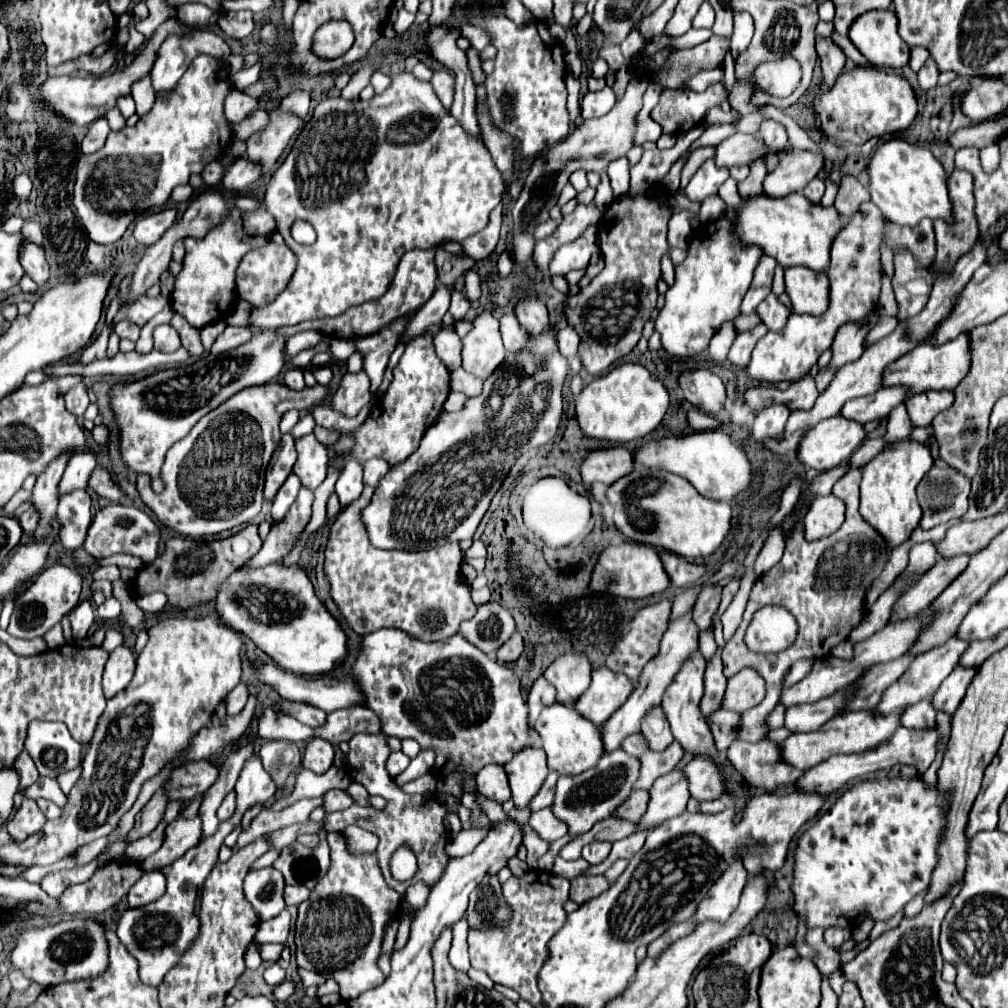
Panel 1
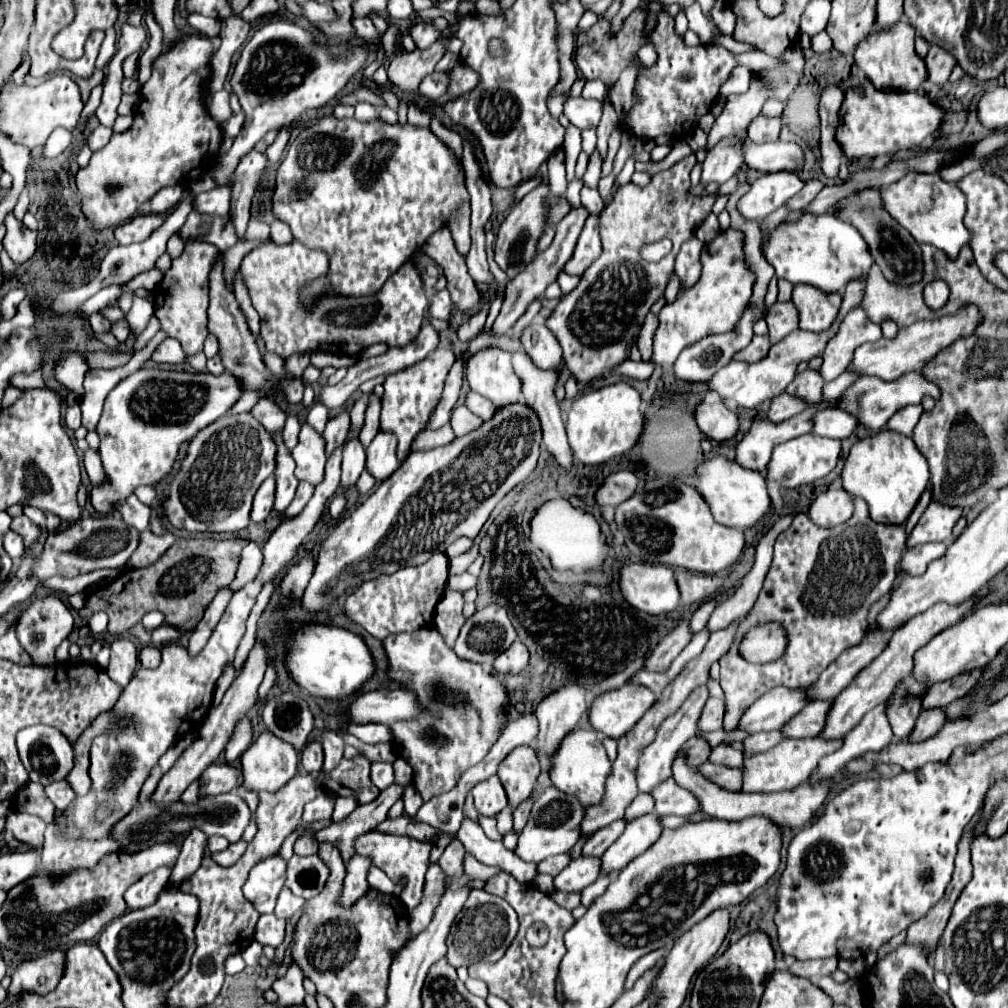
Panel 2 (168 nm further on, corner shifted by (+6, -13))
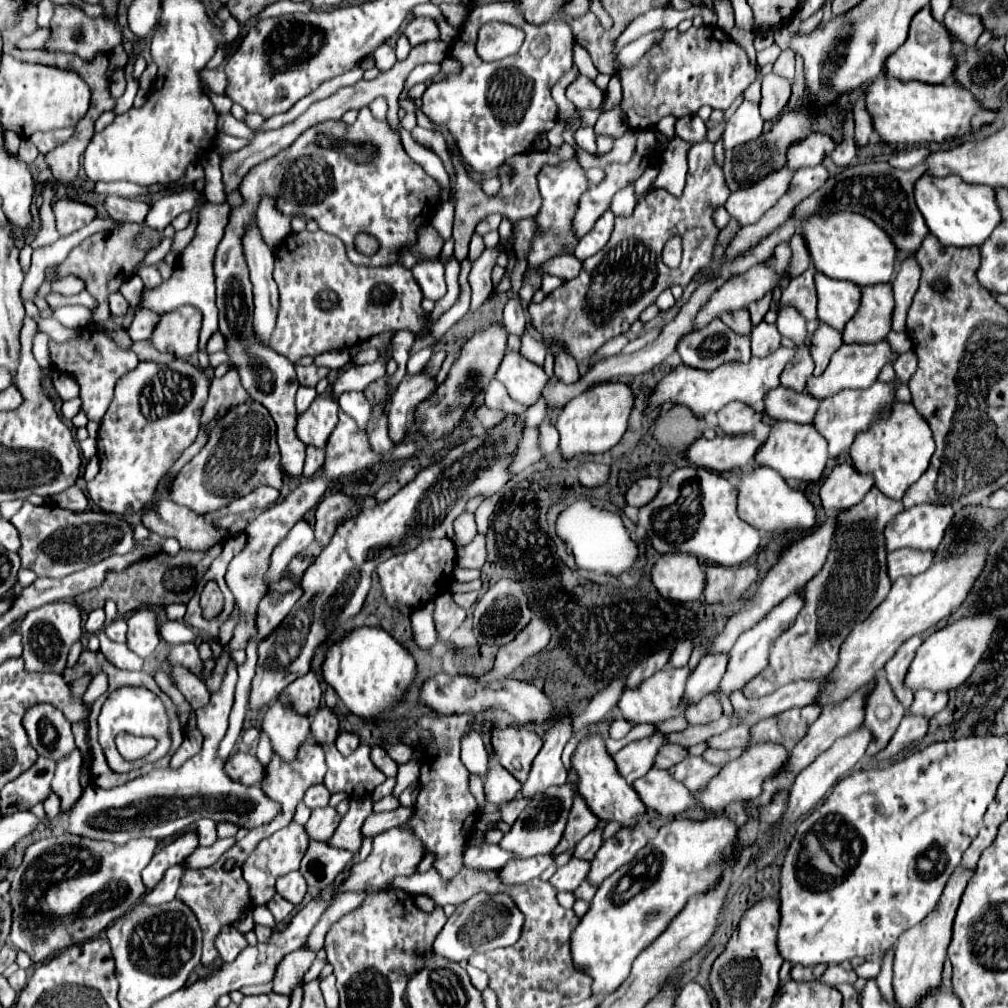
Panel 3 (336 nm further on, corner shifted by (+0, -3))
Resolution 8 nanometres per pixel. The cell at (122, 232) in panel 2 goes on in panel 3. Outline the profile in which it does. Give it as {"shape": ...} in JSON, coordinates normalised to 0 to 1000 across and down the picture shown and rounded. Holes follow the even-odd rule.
{"shape":[[[109,193],[103,199],[103,205],[111,217],[119,217],[119,219],[127,219],[127,221],[143,221],[143,217],[149,209],[147,201],[131,199],[131,197],[117,195],[117,193]]]}

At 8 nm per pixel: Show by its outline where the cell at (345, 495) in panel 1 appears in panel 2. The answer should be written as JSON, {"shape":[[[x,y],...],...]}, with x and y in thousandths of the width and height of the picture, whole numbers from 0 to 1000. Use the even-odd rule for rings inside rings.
{"shape":[[[355,436],[347,438],[341,445],[341,453],[339,453],[339,477],[337,477],[337,487],[345,487],[347,483],[353,481],[357,469],[361,467],[361,455],[363,455],[363,447],[357,441]]]}

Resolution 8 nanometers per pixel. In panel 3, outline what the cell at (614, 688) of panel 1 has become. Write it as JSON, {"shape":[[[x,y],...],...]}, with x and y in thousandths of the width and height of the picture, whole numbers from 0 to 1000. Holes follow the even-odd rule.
{"shape":[[[659,662],[657,666],[643,672],[633,684],[621,684],[617,693],[613,695],[617,711],[625,717],[655,717],[677,709],[683,701],[679,693],[679,682],[683,672],[685,672],[685,662],[675,662],[675,664]]]}

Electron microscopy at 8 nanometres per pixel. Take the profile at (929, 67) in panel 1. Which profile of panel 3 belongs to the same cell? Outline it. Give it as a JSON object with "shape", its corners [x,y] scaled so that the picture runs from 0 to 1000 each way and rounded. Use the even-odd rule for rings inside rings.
{"shape":[[[946,7],[938,13],[937,25],[940,27],[940,31],[944,33],[946,39],[954,41],[960,47],[968,45],[970,37],[974,35],[974,29],[976,29],[976,25],[972,25],[972,17],[956,13],[956,11],[946,9]]]}

